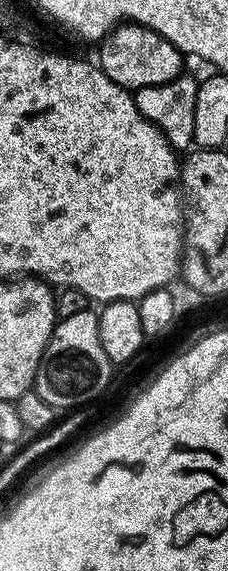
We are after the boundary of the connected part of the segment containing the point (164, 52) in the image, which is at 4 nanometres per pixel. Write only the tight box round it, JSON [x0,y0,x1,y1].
[99,23,183,91]

